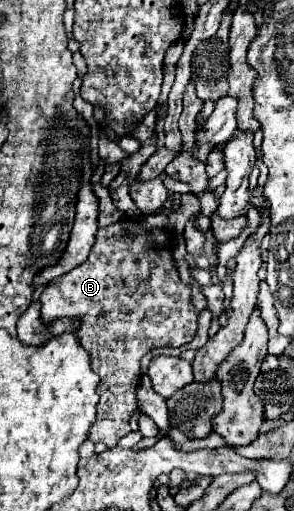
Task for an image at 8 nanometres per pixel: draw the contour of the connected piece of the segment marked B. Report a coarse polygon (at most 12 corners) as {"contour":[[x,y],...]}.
{"contour":[[98,229],[50,281],[42,319],[76,331],[100,375],[88,437],[114,447],[140,359],[198,329],[172,233]]}

